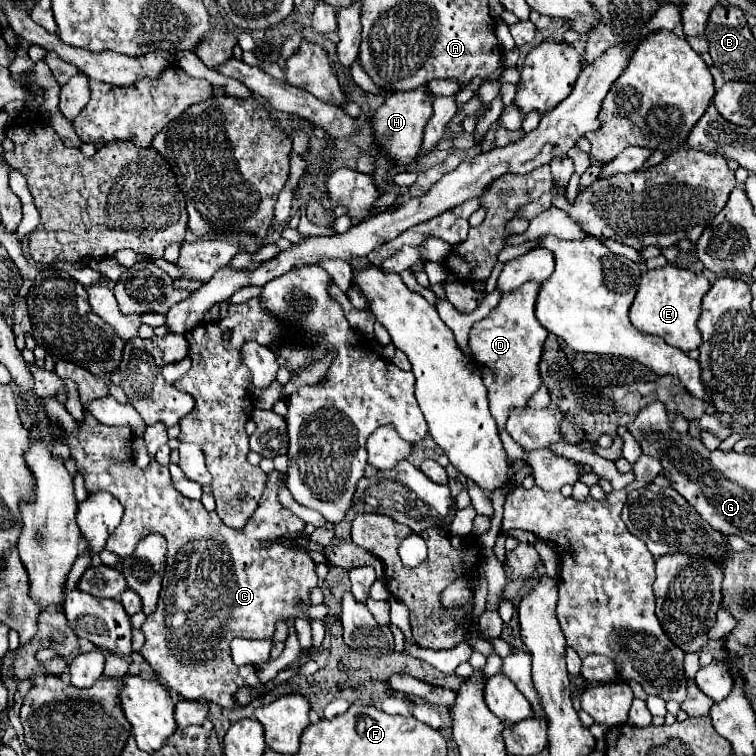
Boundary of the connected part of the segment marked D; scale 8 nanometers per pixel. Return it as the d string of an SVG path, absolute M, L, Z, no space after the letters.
M525 282L511 294L503 294L501 302L491 310L491 314L473 324L469 334L469 348L473 352L475 366L481 372L483 384L489 390L491 416L497 428L505 428L511 410L527 408L529 398L543 386L539 374L539 360L547 330L535 318L535 294L539 284Z

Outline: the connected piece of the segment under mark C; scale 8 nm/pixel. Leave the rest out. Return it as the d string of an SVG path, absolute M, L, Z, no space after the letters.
M89 416L85 422L81 422L79 432L69 434L61 428L53 428L55 436L63 436L65 442L71 448L71 456L77 462L77 470L85 478L87 492L103 490L115 494L115 498L121 498L125 506L125 514L121 524L115 528L115 532L107 540L107 550L115 552L117 556L125 558L131 556L137 542L147 536L149 532L159 532L167 540L167 570L163 576L163 590L159 594L157 612L147 616L141 630L145 634L145 644L139 650L143 658L149 662L149 666L155 670L159 680L167 684L169 690L177 692L185 700L205 700L215 702L221 708L231 710L235 706L233 696L241 686L253 686L261 688L261 680L257 678L257 670L253 664L247 666L235 666L231 660L231 640L233 638L271 638L275 632L277 620L287 620L291 616L307 618L299 606L297 598L303 598L305 604L309 604L309 590L317 586L317 574L315 574L315 562L311 556L303 550L293 550L285 544L275 544L275 538L289 536L293 532L303 530L305 522L283 508L277 500L277 472L267 474L267 486L259 500L259 506L255 514L249 518L247 526L241 530L233 530L221 522L221 518L215 512L207 512L201 500L189 500L181 496L169 476L169 468L157 464L151 460L151 464L141 470L133 462L133 434L129 428L111 428L101 422L91 420Z

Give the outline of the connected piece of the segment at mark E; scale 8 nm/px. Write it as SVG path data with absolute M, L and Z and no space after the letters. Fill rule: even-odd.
M675 264L647 270L639 280L637 296L629 310L631 324L645 334L663 338L667 344L683 352L695 350L701 344L701 334L697 328L697 320L701 314L701 300L709 288L711 284L703 274L695 274Z

